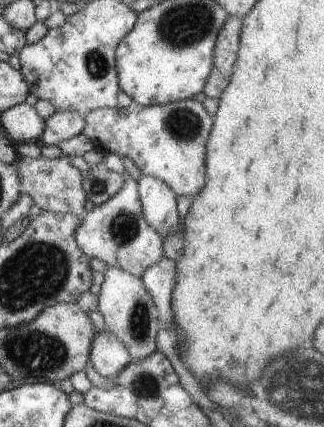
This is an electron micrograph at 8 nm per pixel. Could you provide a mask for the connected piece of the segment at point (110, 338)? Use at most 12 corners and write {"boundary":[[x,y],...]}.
{"boundary":[[97,332],[90,366],[116,378],[132,362],[113,334]]}

